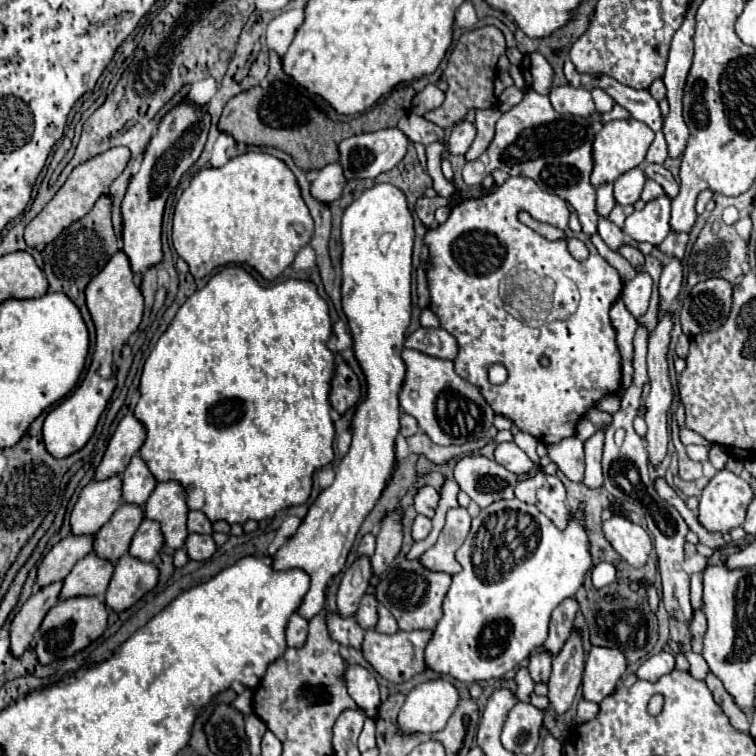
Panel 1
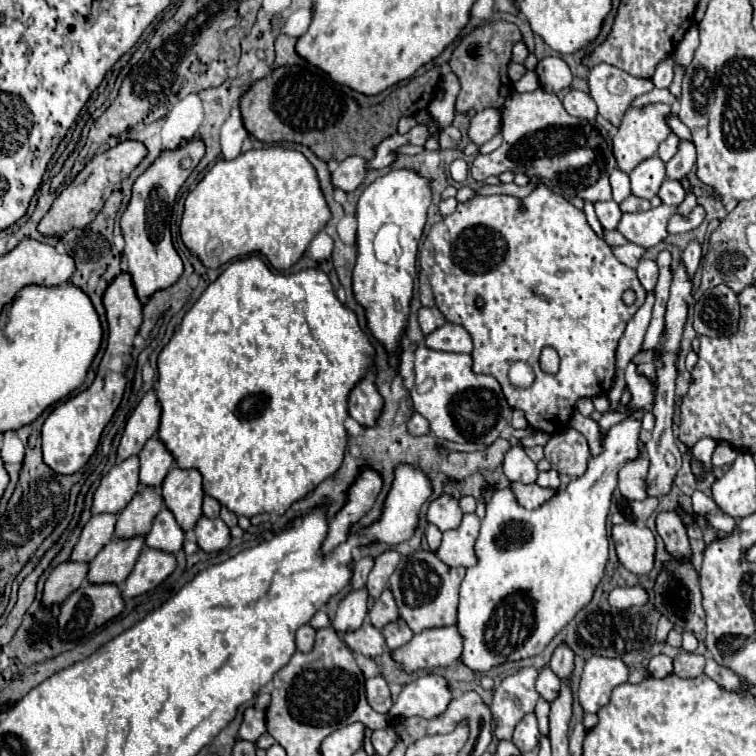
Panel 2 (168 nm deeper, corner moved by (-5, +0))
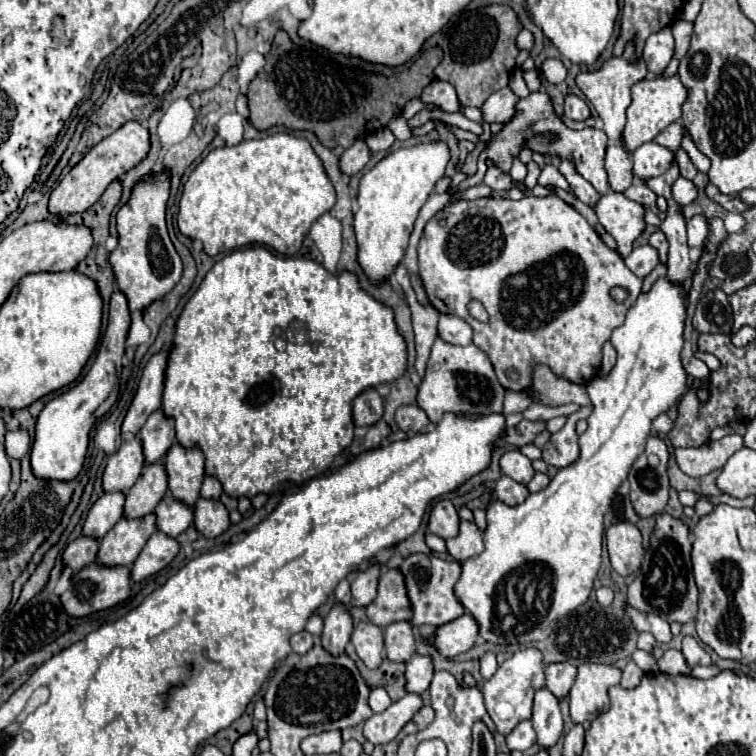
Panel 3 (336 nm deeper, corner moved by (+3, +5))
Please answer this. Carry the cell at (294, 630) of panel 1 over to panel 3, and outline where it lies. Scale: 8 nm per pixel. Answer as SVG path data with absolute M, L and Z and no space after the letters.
M302 630L298 634L292 634L292 638L290 638L290 646L296 654L306 654L312 648L312 644L314 644L314 638L306 630Z

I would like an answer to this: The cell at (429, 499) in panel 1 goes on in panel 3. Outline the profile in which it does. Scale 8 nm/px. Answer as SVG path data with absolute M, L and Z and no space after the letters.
M442 498L438 500L432 510L430 510L430 518L428 518L428 530L440 538L452 538L458 534L458 514L456 508L450 500Z

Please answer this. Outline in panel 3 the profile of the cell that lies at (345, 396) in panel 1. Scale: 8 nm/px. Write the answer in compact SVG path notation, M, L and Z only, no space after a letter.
M374 388L360 392L352 402L352 420L356 426L372 426L382 418L384 400Z

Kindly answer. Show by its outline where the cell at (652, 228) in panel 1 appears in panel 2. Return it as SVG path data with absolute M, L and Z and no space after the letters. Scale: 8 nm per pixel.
M660 205L660 207L652 207L648 211L640 211L640 213L622 213L620 223L618 223L618 231L630 241L636 243L640 247L654 247L660 241L666 239L668 231L668 219L672 217L674 209L668 205Z

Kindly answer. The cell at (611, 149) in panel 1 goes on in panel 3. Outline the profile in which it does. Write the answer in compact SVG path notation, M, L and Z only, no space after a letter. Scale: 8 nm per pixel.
M678 76L656 80L642 80L632 86L632 102L626 110L626 126L622 134L622 144L628 152L634 152L638 146L652 142L668 124L678 122L682 114L682 104L686 100L686 88L678 80Z

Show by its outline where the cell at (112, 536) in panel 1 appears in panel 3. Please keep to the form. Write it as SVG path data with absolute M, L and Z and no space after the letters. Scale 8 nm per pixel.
M148 464L142 468L138 482L128 490L124 502L124 518L144 518L154 512L168 488L164 464Z

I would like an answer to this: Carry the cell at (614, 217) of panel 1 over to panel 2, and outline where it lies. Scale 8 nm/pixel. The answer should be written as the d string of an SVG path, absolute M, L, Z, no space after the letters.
M630 195L624 203L620 203L622 211L646 211L648 209L648 201L640 199L636 195Z

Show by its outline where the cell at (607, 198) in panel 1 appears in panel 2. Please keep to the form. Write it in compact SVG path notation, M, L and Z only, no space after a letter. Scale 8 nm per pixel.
M614 169L610 175L610 185L612 185L612 193L614 193L614 201L622 203L632 191L630 191L630 177L628 173Z

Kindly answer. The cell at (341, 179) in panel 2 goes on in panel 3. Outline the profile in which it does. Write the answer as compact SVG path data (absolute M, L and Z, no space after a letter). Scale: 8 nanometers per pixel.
M356 140L350 148L346 148L340 156L340 170L346 176L358 174L370 160L370 150L364 140Z

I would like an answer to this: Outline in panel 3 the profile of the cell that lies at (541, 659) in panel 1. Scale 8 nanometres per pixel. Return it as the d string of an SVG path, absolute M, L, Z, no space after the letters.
M540 688L534 694L532 724L538 734L538 744L542 748L554 746L562 734L562 714L560 714L558 698L548 688Z

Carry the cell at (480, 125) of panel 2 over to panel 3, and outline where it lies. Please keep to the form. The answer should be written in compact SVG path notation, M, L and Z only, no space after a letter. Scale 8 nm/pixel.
M502 88L502 90L490 94L486 98L484 106L480 108L484 122L488 122L488 124L508 122L512 118L512 114L514 114L516 102L518 102L518 96L514 96L510 88Z

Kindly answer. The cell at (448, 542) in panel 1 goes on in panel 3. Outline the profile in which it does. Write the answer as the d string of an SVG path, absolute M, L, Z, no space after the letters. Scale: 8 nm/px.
M462 520L458 536L446 540L446 550L458 562L464 562L466 558L472 558L472 556L480 554L484 550L482 530L474 522Z

